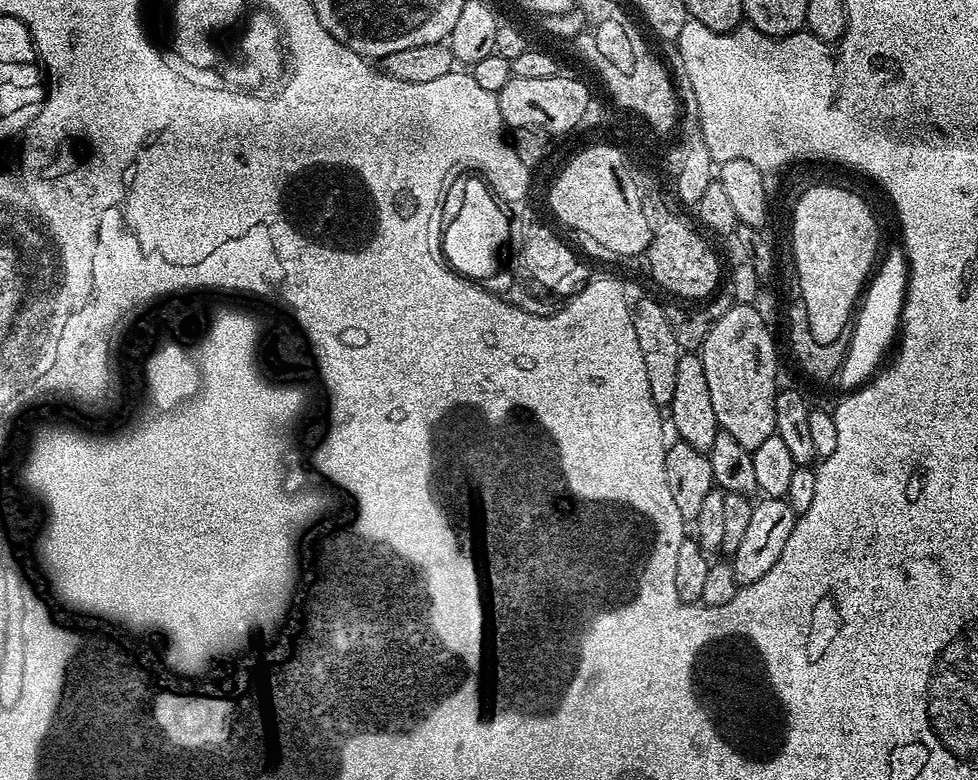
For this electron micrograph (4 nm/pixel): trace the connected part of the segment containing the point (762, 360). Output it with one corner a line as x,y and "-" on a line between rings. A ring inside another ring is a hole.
736,302
733,307
722,315
722,318
715,320
715,323
704,332
702,343
698,348
698,355
702,366
706,370
706,383
710,386
710,402
714,406
714,414
720,423
720,431
730,434
736,439
741,446
746,446
748,452
753,452
758,446
762,446
762,442
766,442
766,438
770,438
776,430
776,411
774,410
774,398
778,391
778,383
776,384
776,340
772,337
773,329
762,320
758,310
751,303
742,304

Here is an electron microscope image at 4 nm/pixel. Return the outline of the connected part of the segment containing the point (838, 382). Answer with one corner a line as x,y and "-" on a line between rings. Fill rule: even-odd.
903,247
890,249
886,258
881,259
869,279
860,300
861,315
851,332
847,350
839,374
828,376
825,385
842,389
842,392
855,391
875,375
888,346
895,341
899,331
900,316
903,312
904,298
908,287
907,257

